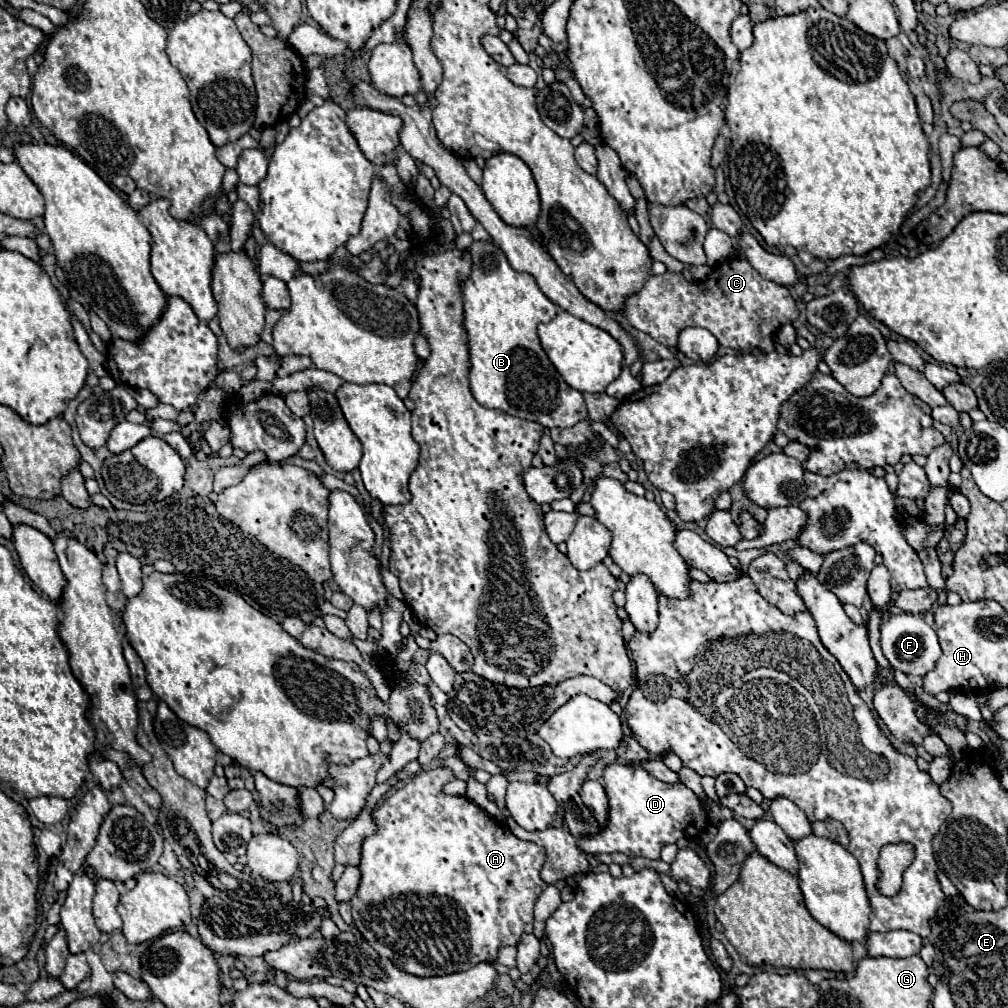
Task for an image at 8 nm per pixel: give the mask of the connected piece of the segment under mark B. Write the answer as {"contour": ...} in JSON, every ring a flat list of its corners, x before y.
{"contour":[[490,240,472,242,472,272,464,284,464,326,470,346,470,388,474,398,484,408,502,410,510,416,526,418,542,424,544,428,568,428,588,418,582,392,570,388,558,374,550,358,540,346,536,326,550,322,556,316,556,304,550,302,538,288,532,274,516,272,504,252]]}

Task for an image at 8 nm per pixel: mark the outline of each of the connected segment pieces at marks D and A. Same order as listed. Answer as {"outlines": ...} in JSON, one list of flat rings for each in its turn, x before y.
{"outlines":[[[612,764,612,766,606,766,606,770,604,770,604,784,606,784,608,800,610,800,610,820,602,834,578,838,578,846,588,854,624,852,630,858,644,856,650,860,660,860,660,850,664,844,676,844,678,838,696,838,708,826,708,812,706,812,702,800,690,788,686,788,682,782,666,784,666,782,656,780,648,772,634,768,632,764,626,764,626,766]],[[446,766,424,770,416,774,404,788,394,790,376,810,374,810,374,822,378,830,368,836,362,844,362,862,360,862,360,872,362,872,362,882,358,888,358,894,352,898,352,918,354,926,360,930,360,934,368,940,368,944,382,956,388,958,396,968,412,974,412,976,446,976,454,972,468,970,480,962,496,962,498,950,502,946,516,946,520,942,520,936,524,932,532,932,532,910,536,904,536,898,544,890,544,882,540,880,540,868,544,864,544,848,540,848,534,842,526,842,516,838,510,828,504,824,504,828,490,818,480,806,470,802,464,796,446,796,442,794,442,784,452,780,454,774]]]}

